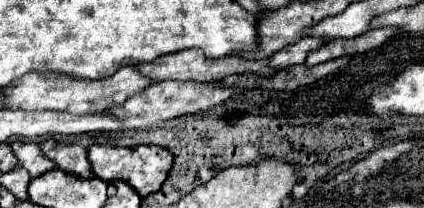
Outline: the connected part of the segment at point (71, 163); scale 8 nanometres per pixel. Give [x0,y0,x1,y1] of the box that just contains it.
[39,140,93,178]

